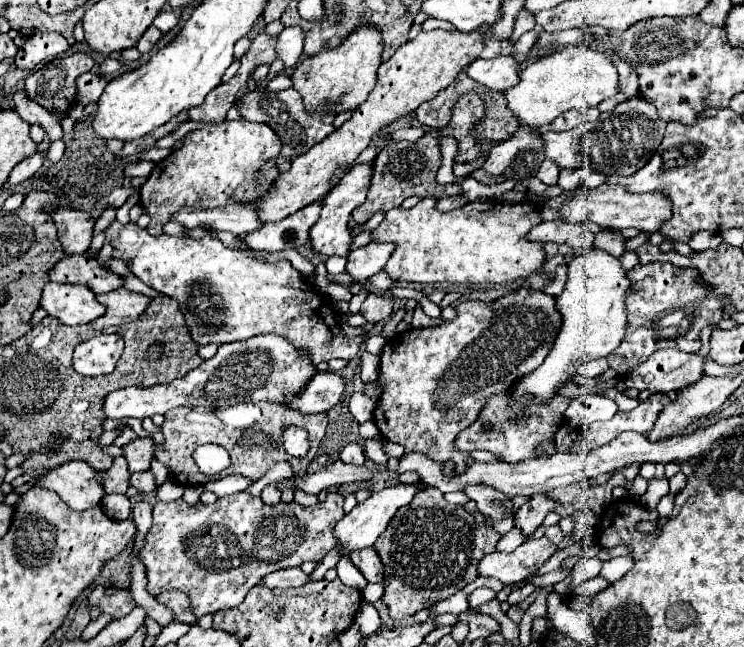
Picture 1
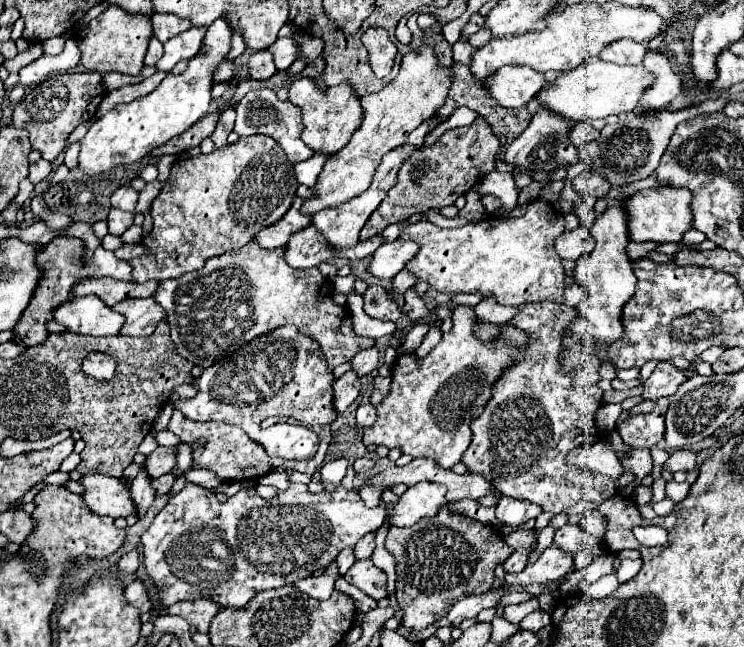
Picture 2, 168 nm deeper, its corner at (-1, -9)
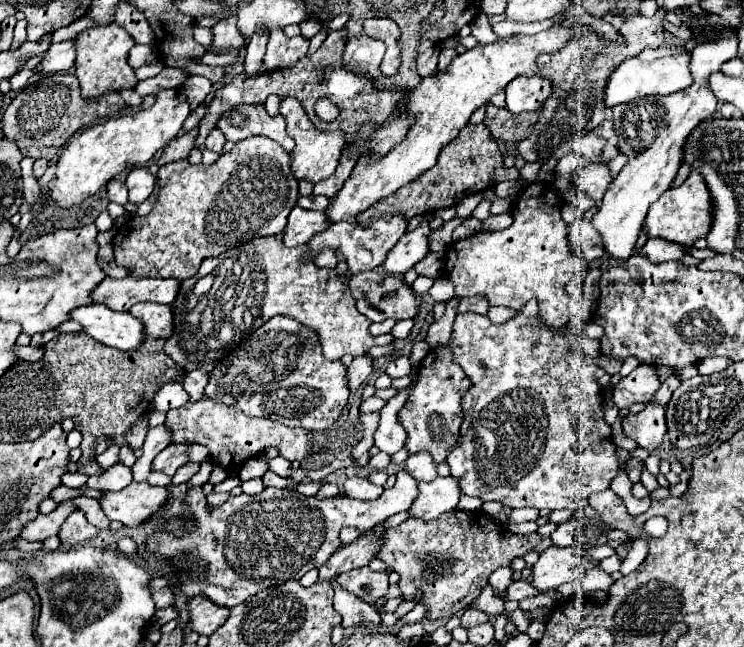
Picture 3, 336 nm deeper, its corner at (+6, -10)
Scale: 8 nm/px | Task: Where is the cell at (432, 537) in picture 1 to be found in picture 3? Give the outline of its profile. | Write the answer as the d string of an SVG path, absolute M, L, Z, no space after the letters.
M451 510L437 520L425 522L409 518L397 528L389 528L377 558L401 576L399 588L405 600L411 600L421 592L421 604L427 606L429 618L451 618L481 594L493 570L511 566L513 558L521 558L529 550L541 554L549 546L551 538L541 538L537 532L529 536L511 534L483 510Z

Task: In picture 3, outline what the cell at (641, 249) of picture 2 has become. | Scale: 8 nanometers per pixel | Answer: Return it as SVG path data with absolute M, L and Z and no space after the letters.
M649 238L639 254L651 258L653 262L681 260L685 254L689 254L689 248L681 246L681 244L675 244L675 242L667 242L667 240L659 240L659 238Z

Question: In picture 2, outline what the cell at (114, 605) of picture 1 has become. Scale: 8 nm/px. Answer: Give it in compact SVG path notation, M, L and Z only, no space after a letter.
M138 579L132 581L130 585L126 585L126 601L128 601L128 605L140 609L140 613L148 613L152 609L152 603L146 595L146 589Z

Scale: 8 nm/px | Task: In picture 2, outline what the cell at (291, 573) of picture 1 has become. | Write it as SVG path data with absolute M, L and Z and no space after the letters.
M336 563L330 565L330 569L326 569L320 577L309 576L306 579L300 579L294 583L294 587L302 593L306 593L312 599L328 599L332 589L334 589L334 581L338 577L338 567Z

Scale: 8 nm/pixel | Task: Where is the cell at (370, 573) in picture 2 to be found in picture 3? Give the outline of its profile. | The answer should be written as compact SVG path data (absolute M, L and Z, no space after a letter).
M369 566L357 568L353 572L343 572L337 576L337 582L361 598L367 604L373 604L377 598L387 594L389 588L389 574L387 572L373 572Z

